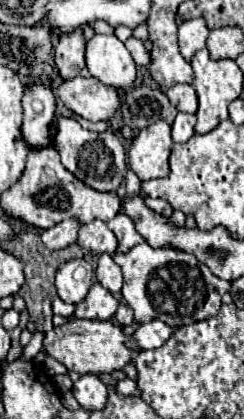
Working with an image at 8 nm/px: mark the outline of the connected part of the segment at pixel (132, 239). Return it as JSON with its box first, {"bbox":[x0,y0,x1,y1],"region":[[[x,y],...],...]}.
{"bbox":[109,219,145,253],"region":[[[111,219],[111,221],[109,221],[109,229],[115,233],[115,237],[117,237],[117,241],[119,241],[119,247],[117,247],[119,253],[127,253],[129,249],[133,249],[133,247],[139,245],[141,241],[145,241],[145,239],[137,233],[133,221],[129,221],[129,219]]]}

